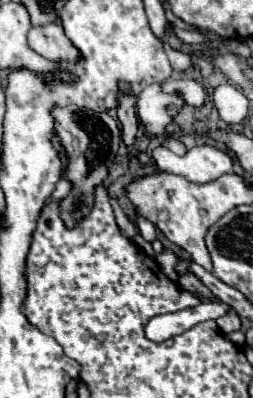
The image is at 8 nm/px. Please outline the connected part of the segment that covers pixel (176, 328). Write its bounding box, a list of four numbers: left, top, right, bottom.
[146,301,228,343]

